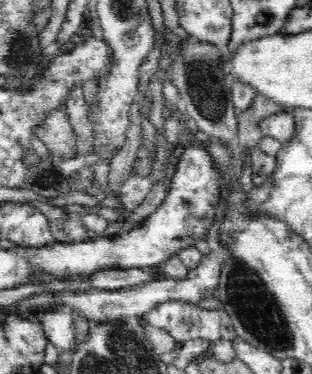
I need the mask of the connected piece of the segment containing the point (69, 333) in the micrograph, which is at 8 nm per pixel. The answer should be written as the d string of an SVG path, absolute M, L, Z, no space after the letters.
M71 308L45 310L41 322L49 343L60 349L60 352L75 355L78 343Z

